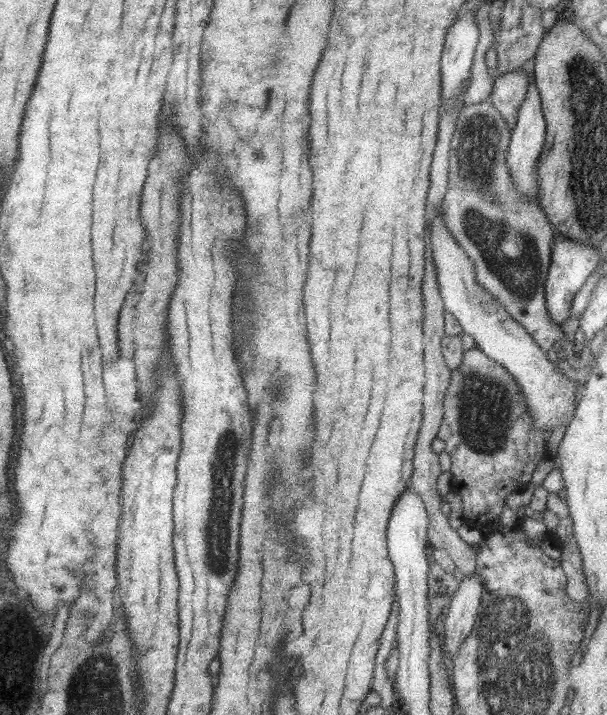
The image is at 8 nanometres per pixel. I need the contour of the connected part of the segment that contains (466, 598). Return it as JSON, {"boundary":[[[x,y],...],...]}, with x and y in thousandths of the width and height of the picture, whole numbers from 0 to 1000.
{"boundary":[[[781,800],[761,808],[741,841],[731,874],[731,913],[745,923],[784,873],[797,827],[794,806]]]}

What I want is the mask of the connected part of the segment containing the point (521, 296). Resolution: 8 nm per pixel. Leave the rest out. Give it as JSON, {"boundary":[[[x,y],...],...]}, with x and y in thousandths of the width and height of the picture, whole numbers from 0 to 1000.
{"boundary":[[[807,140],[766,148],[753,164],[751,182],[741,199],[738,266],[727,285],[731,316],[779,368],[786,397],[822,420],[837,441],[873,466],[890,487],[913,495],[913,478],[921,476],[924,462],[900,432],[898,396],[908,372],[914,320],[886,284],[880,278],[873,281],[850,264],[834,231],[842,183]]]}

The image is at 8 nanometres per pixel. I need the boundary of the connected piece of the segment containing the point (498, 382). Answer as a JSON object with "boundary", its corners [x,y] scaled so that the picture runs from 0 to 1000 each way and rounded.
{"boundary":[[[786,483],[763,497],[761,509],[743,519],[743,537],[731,554],[731,582],[720,611],[731,615],[733,631],[743,641],[746,685],[761,695],[763,729],[774,737],[802,745],[825,734],[822,726],[834,710],[834,694],[862,688],[886,646],[904,638],[901,608],[893,599],[880,599],[880,587],[863,551],[830,512],[797,495]]]}

